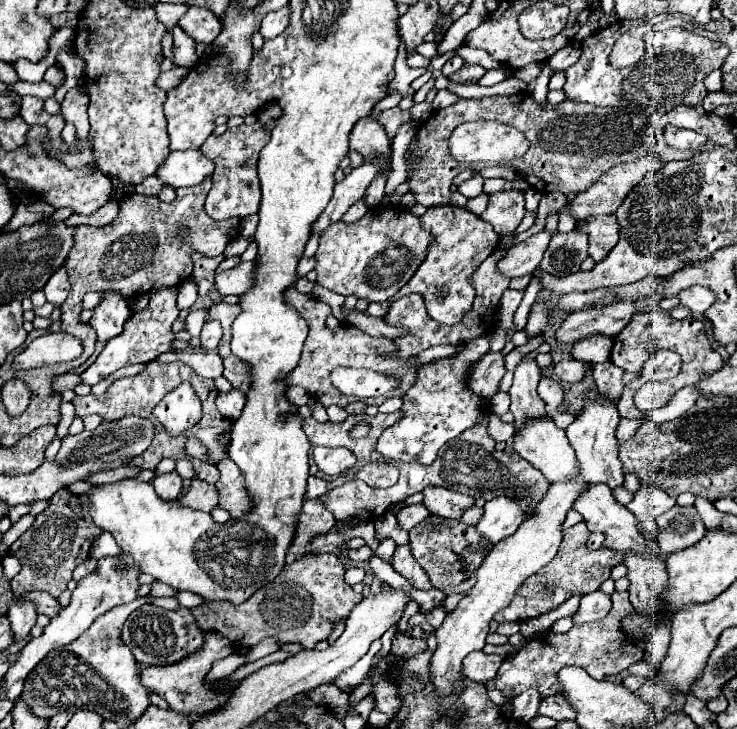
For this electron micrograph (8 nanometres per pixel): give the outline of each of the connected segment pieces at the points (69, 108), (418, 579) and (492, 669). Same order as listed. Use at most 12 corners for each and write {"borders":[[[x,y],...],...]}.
{"borders":[[[82,85],[62,101],[62,117],[88,137],[88,97]],[[398,547],[392,567],[416,589],[432,589],[410,547]],[[472,651],[462,673],[478,683],[490,681],[500,667],[498,655]]]}

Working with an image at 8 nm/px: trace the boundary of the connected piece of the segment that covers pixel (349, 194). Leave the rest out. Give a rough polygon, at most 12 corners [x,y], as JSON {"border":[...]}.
{"border":[[378,167],[352,169],[334,185],[334,195],[312,227],[322,233],[340,221],[352,203],[364,197]]}

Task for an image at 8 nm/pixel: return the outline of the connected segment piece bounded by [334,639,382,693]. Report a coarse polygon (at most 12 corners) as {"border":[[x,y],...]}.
{"border":[[376,639],[368,653],[340,677],[336,685],[350,693],[362,683],[382,641]]}

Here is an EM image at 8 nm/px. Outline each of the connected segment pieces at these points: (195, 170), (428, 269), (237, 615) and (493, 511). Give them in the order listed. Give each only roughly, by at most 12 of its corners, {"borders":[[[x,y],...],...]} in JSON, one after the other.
{"borders":[[[200,149],[172,151],[156,171],[162,183],[192,187],[214,171]],[[454,205],[420,217],[432,245],[398,295],[442,325],[464,319],[470,277],[500,235]],[[332,553],[286,565],[242,605],[190,611],[234,647],[312,649],[362,601]],[[528,499],[486,501],[476,531],[488,549],[516,533]]]}

